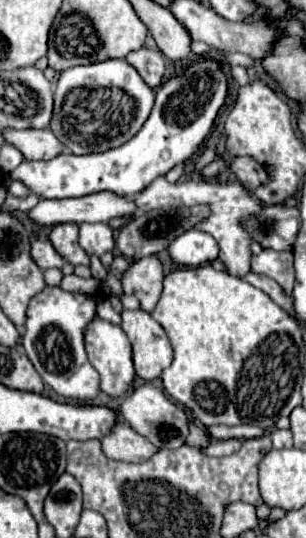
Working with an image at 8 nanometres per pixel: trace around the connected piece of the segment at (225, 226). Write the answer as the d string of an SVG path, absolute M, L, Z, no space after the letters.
M157 177L145 191L133 197L139 211L153 211L153 209L173 209L173 207L193 207L197 203L209 205L209 219L203 219L195 225L195 229L209 233L219 243L219 259L225 265L225 271L243 277L249 273L249 259L251 259L251 235L245 231L243 221L257 215L261 211L259 201L255 201L249 191L239 181L207 181L207 179L189 179L179 183L169 183L165 177Z

